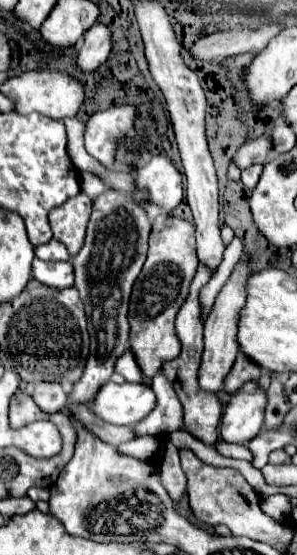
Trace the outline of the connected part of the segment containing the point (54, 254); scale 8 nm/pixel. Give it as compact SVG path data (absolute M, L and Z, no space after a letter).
M51 239L49 243L39 245L35 249L35 257L43 259L43 261L65 261L65 259L69 259L69 253L67 253L67 249L59 241Z

